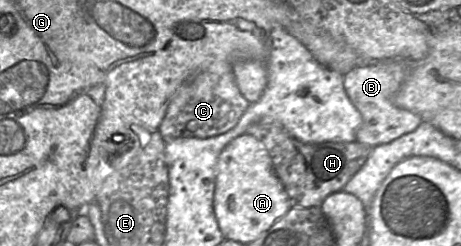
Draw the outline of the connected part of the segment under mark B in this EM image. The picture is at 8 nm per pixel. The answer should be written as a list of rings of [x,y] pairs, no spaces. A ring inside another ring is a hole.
[[[390,59],[356,67],[343,76],[344,90],[362,117],[356,141],[375,147],[414,131],[423,119],[416,113],[395,105],[394,96],[405,81],[411,62]]]

